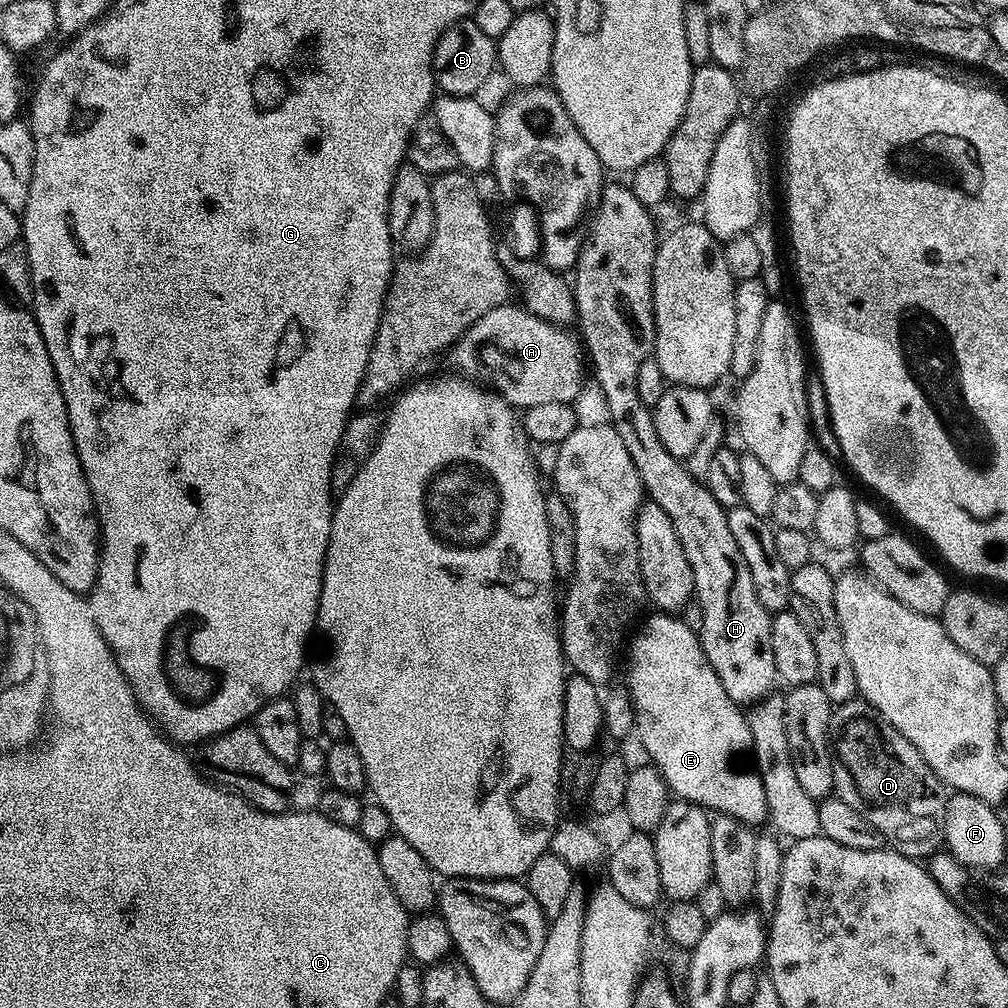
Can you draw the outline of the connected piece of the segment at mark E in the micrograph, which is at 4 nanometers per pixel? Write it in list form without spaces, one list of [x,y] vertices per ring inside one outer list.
[[[655,614],[644,625],[639,625],[640,633],[636,637],[631,637],[630,647],[626,652],[626,660],[628,656],[628,681],[626,687],[628,693],[632,696],[634,702],[634,714],[636,715],[636,730],[634,733],[635,739],[640,739],[640,744],[644,747],[644,752],[652,767],[659,770],[662,778],[668,783],[669,793],[673,797],[681,800],[688,800],[691,804],[698,804],[701,808],[712,814],[721,816],[733,816],[738,818],[744,824],[759,826],[760,823],[765,823],[768,820],[768,807],[766,806],[766,790],[762,786],[762,778],[759,772],[749,770],[743,772],[740,769],[740,759],[746,757],[752,751],[752,735],[750,734],[750,726],[748,725],[748,717],[742,711],[741,705],[736,704],[730,698],[730,694],[726,694],[726,690],[722,690],[722,682],[718,678],[718,674],[714,674],[714,666],[710,666],[710,662],[706,658],[703,646],[700,645],[700,638],[697,633],[690,630],[690,626],[686,626],[683,619],[676,614]]]

